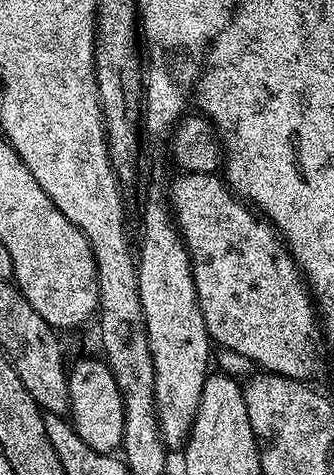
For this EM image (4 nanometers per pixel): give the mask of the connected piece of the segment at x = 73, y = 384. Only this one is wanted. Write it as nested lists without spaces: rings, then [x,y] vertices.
[[[83,357],[74,366],[70,366],[69,383],[69,420],[71,426],[81,435],[81,440],[89,443],[93,451],[114,454],[123,448],[125,415],[123,414],[123,396],[117,387],[117,379],[106,360],[95,357]]]

